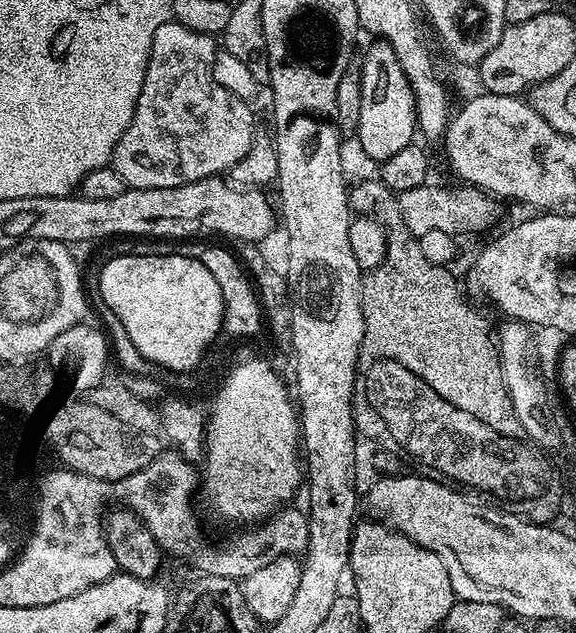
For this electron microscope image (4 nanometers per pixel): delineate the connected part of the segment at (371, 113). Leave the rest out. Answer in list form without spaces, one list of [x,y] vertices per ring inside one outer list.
[[[373,41],[373,44],[365,51],[365,56],[359,59],[361,69],[361,100],[363,106],[359,113],[359,125],[357,126],[356,142],[361,142],[361,151],[369,159],[374,159],[377,165],[384,163],[385,159],[395,157],[399,149],[414,142],[417,126],[417,106],[411,85],[407,81],[407,73],[403,73],[403,65],[399,65],[399,57],[395,57],[395,49],[391,49],[389,43]]]

